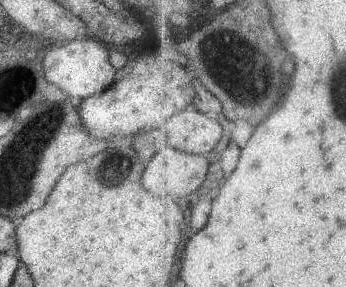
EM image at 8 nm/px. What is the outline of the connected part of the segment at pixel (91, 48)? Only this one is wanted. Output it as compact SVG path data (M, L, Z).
M78 37L61 44L53 44L43 57L44 78L66 93L70 100L79 101L108 88L116 70L108 63L110 48L100 39Z

